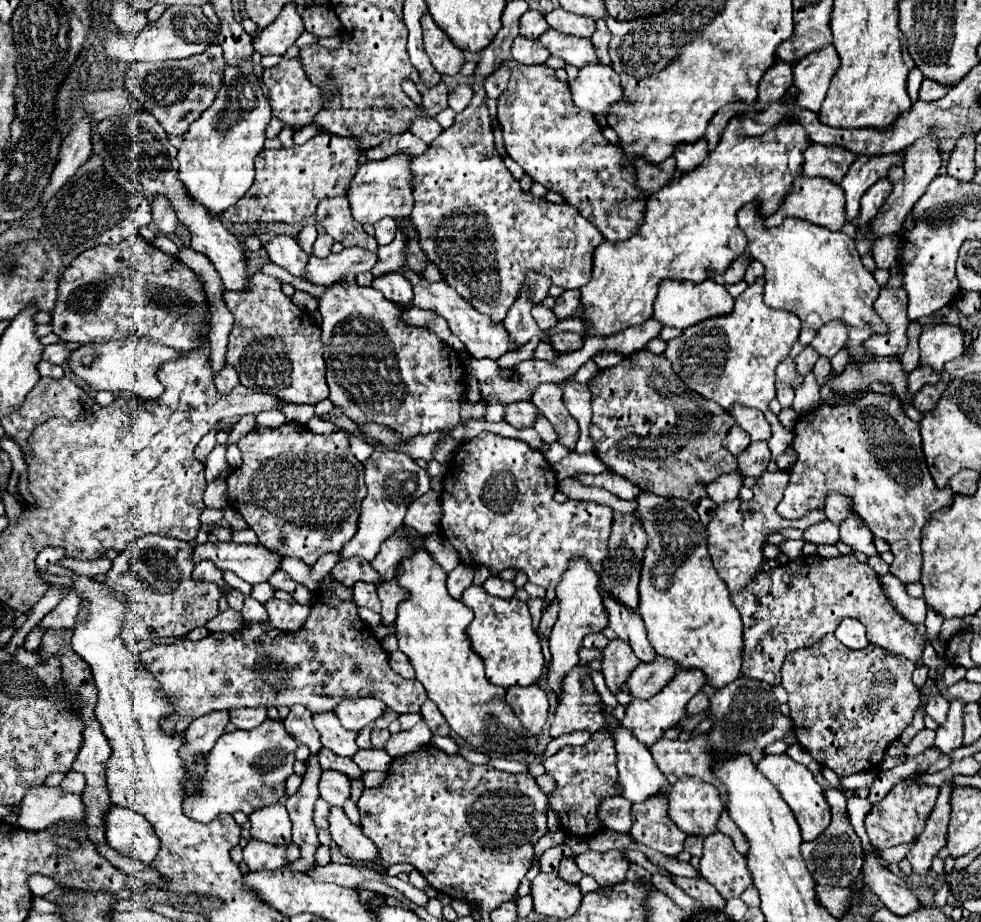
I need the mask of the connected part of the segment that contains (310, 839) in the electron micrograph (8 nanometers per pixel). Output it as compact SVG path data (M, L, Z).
M311 754L307 764L307 770L303 774L303 784L299 786L297 794L289 796L285 802L287 812L293 822L293 842L301 848L301 858L295 860L293 864L287 864L289 868L295 868L297 872L307 872L309 868L315 866L315 850L319 848L317 840L317 828L313 824L313 804L319 798L319 756Z

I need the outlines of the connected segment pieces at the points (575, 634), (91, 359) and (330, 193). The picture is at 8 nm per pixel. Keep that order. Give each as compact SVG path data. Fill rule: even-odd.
M583 558L571 560L555 594L561 604L561 610L559 610L559 618L553 626L553 632L549 636L549 646L551 646L553 658L547 668L547 688L549 688L551 700L559 700L559 694L563 694L563 680L565 680L567 672L571 672L571 668L575 668L579 664L577 650L581 646L581 640L587 634L601 632L607 626L607 614L605 614L605 608L603 608L603 602L599 596L599 578Z
M127 338L127 340L109 340L101 344L83 344L69 358L69 368L85 380L95 390L129 390L131 394L143 400L157 400L163 394L163 384L157 380L157 370L163 362L177 360L179 352L175 348L167 348L165 344L153 344L143 338Z
M321 132L313 136L303 146L263 150L255 158L255 182L247 190L247 196L233 204L223 218L239 224L299 224L315 214L315 208L325 198L343 196L347 198L347 188L355 178L361 164L363 152L357 140Z

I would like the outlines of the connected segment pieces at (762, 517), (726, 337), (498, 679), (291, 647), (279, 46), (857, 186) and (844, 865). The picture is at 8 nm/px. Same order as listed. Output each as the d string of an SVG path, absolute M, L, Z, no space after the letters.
M775 470L775 472L763 472L757 480L757 484L753 486L753 500L743 502L743 500L733 500L733 502L723 502L719 504L715 516L711 518L707 532L709 532L709 554L713 560L715 570L719 572L719 576L725 580L727 588L735 594L741 588L745 588L753 576L759 574L765 556L763 556L763 548L767 544L767 536L783 530L783 528L809 528L817 522L825 520L825 514L821 510L813 510L809 514L805 514L799 520L787 520L783 516L777 514L777 504L783 498L783 490L789 482L789 474L783 470Z
M764 277L755 280L735 300L735 308L727 316L713 316L711 320L701 320L699 324L693 324L691 328L685 328L681 336L667 342L667 348L665 348L663 356L667 356L667 360L671 360L675 374L687 384L687 388L691 388L693 392L699 392L703 398L715 400L721 408L729 410L735 402L743 404L743 406L759 408L765 414L767 422L771 424L769 448L773 452L773 460L777 460L791 446L793 434L769 410L769 402L775 398L775 370L777 370L777 364L789 356L791 346L799 340L801 320L795 314L785 314L785 310L773 310L773 308L765 306L763 304L764 284Z
M469 586L463 592L461 598L463 604L473 608L475 620L469 624L467 634L471 636L471 648L477 652L477 656L485 662L487 678L503 688L509 688L513 684L529 686L535 684L537 678L543 672L543 654L537 634L533 632L531 614L525 602L519 602L517 598L497 598L485 592L483 586Z
M317 592L313 610L303 628L297 632L281 632L271 624L255 624L251 628L245 626L243 634L239 636L227 632L215 632L197 642L181 640L171 646L153 646L151 650L141 652L139 658L161 682L163 694L171 698L171 702L175 704L175 714L171 714L169 722L163 724L163 730L167 734L183 732L195 718L211 710L231 710L243 706L279 708L279 706L303 704L313 714L317 714L333 710L345 698L375 696L383 700L397 714L405 714L405 712L419 712L421 704L427 700L425 688L419 680L399 678L391 670L387 662L387 652L381 648L373 630L365 622L361 622L355 604L341 602L329 592Z
M285 4L281 14L277 16L277 20L267 26L265 30L261 30L261 34L257 36L257 40L253 42L255 50L265 54L285 54L285 50L289 46L295 44L295 40L305 32L301 14L297 12L297 4Z
M899 150L893 154L881 154L881 156L859 154L855 158L847 176L841 182L841 188L845 190L845 198L847 198L847 204L845 204L847 220L853 220L857 216L859 200L867 192L867 188L873 186L879 178L887 176L887 172L889 172L889 168L893 168L893 164L903 164L905 154L907 154L907 150Z
M829 789L824 792L824 797L831 806L831 824L827 826L827 832L823 832L823 836L811 840L811 842L803 842L801 844L801 854L805 858L807 870L811 872L813 880L817 884L829 884L829 886L851 886L853 880L859 876L859 870L863 866L863 848L861 848L861 840L855 834L853 826L849 824L847 818L847 798L841 794L838 789Z

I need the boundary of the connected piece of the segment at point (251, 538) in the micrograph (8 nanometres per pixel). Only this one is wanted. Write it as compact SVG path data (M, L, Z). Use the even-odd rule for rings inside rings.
M252 529L232 531L232 540L237 543L260 544Z

